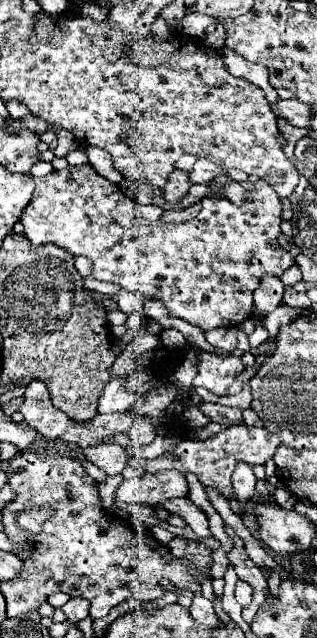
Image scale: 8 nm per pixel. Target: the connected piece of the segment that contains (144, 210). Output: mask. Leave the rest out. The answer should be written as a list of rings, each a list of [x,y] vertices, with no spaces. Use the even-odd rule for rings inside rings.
[[[158,200],[154,201],[153,206],[150,205],[141,205],[135,201],[137,206],[137,212],[143,216],[143,218],[147,218],[147,220],[151,220],[151,222],[161,220],[161,214],[165,212],[165,209],[162,209],[162,207],[158,206]]]

